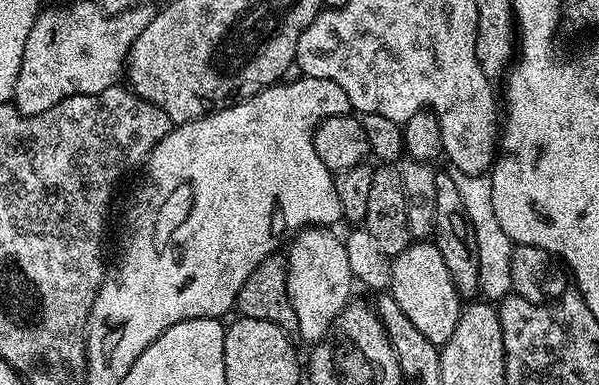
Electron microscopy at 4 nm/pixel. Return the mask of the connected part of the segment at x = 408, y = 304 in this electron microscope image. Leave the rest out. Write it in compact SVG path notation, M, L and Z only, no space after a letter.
M417 240L399 252L392 259L391 284L388 293L393 295L395 304L403 308L403 316L431 340L431 344L443 347L451 340L451 332L455 332L455 324L459 324L459 316L463 309L463 299L455 288L455 280L451 280L451 272L447 272L447 264L439 252L436 242Z

